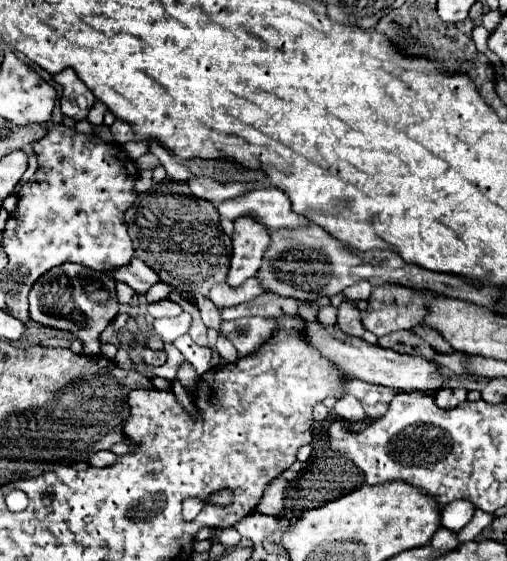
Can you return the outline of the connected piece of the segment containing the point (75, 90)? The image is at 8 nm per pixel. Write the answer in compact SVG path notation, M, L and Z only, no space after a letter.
M67 68L65 72L53 76L53 80L55 80L59 86L63 86L63 88L61 88L61 100L59 100L61 112L63 112L65 116L73 118L73 120L85 120L87 114L89 114L89 110L91 110L93 104L95 104L95 96L93 96L93 92L89 92L89 88L87 88L83 82L79 82L75 76L77 76L77 74L75 74L71 68Z

